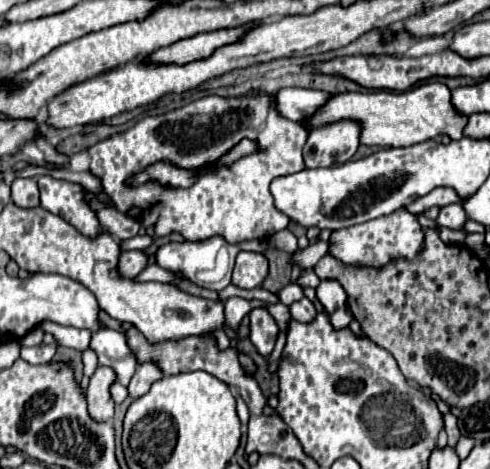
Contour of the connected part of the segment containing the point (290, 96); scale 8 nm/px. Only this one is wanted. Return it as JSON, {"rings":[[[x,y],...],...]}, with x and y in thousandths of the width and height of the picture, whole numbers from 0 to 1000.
{"rings":[[[576,188],[563,196],[563,230],[567,239],[600,260],[616,260],[637,243],[637,235],[653,235],[661,217],[669,217],[678,200],[657,192],[624,192],[624,188]]]}

